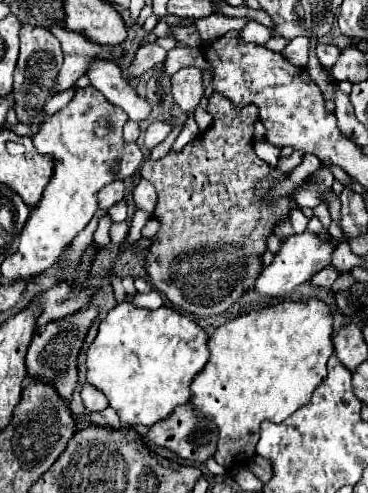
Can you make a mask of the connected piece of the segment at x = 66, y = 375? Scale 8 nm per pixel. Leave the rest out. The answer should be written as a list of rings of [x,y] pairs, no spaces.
[[[83,308],[75,314],[69,314],[57,322],[49,322],[45,328],[35,332],[29,350],[27,350],[27,374],[39,380],[51,382],[57,392],[69,402],[71,392],[77,384],[77,354],[81,348],[81,342],[87,334],[87,328],[91,326],[93,318],[99,314],[99,308]]]

